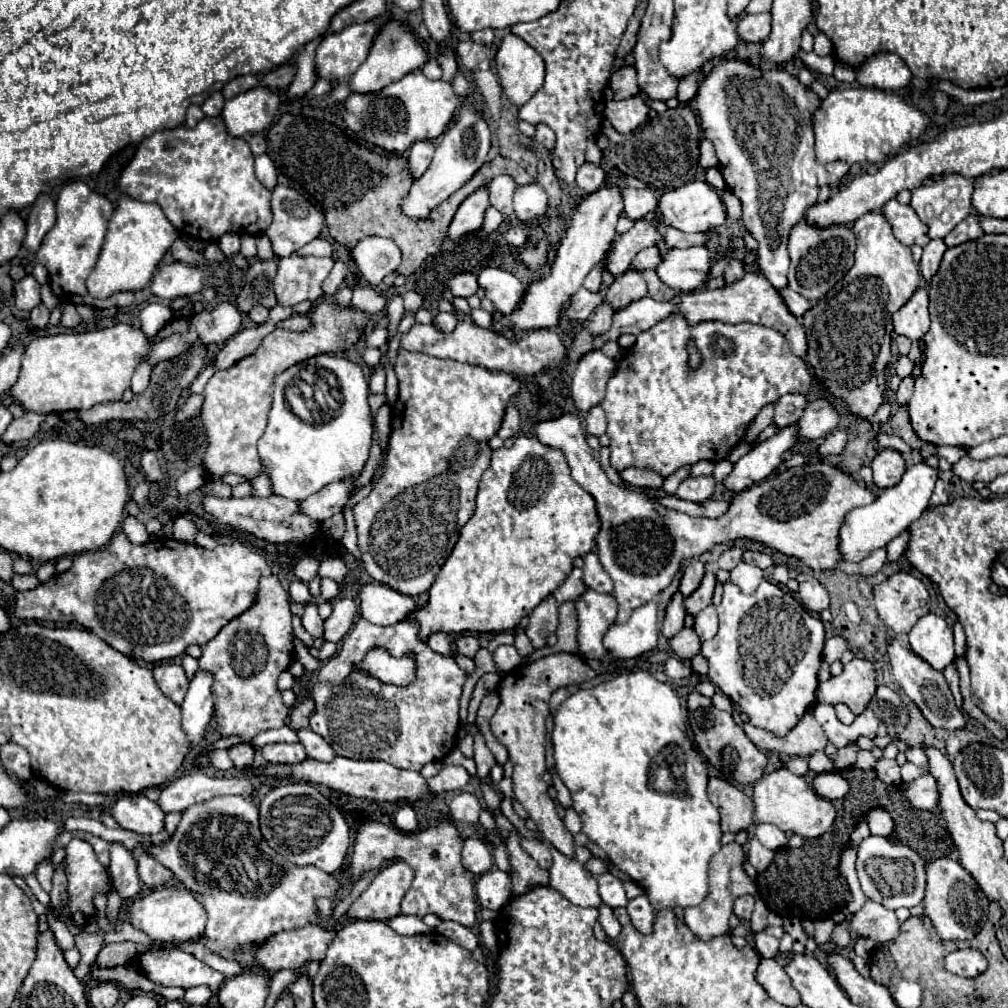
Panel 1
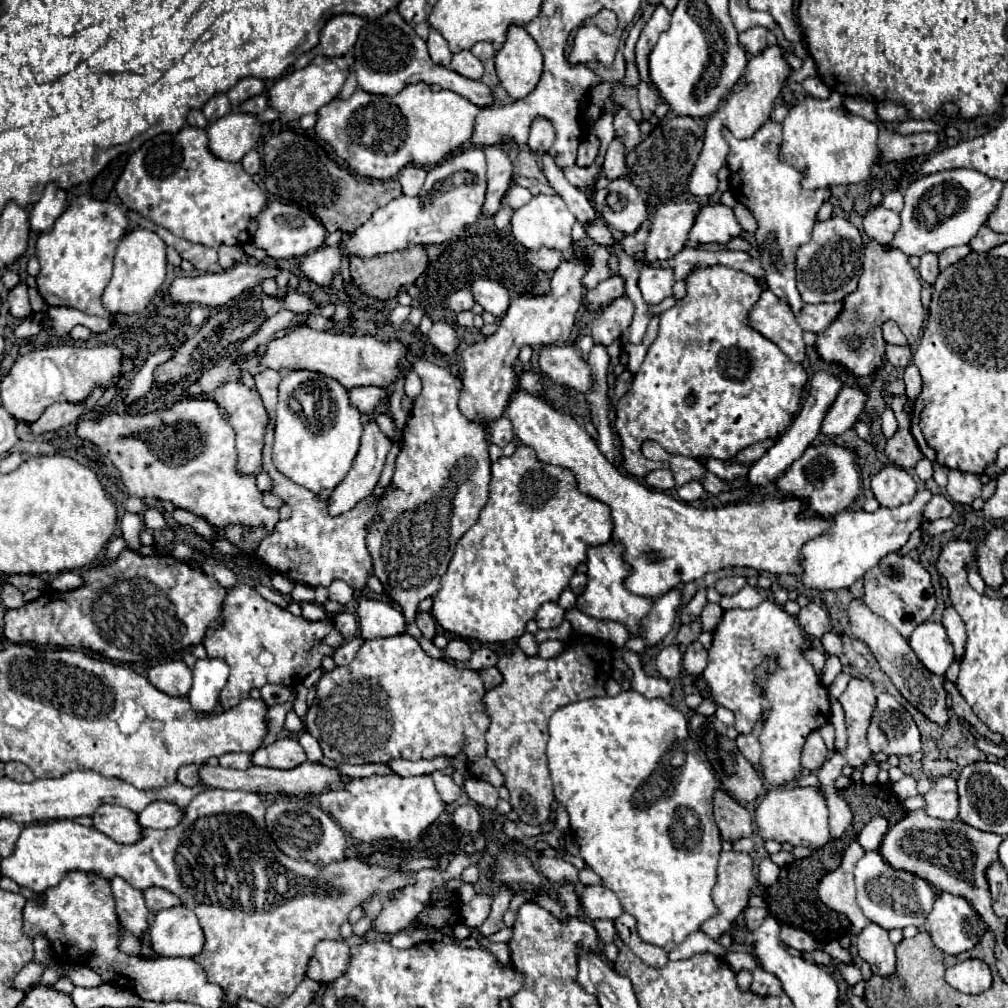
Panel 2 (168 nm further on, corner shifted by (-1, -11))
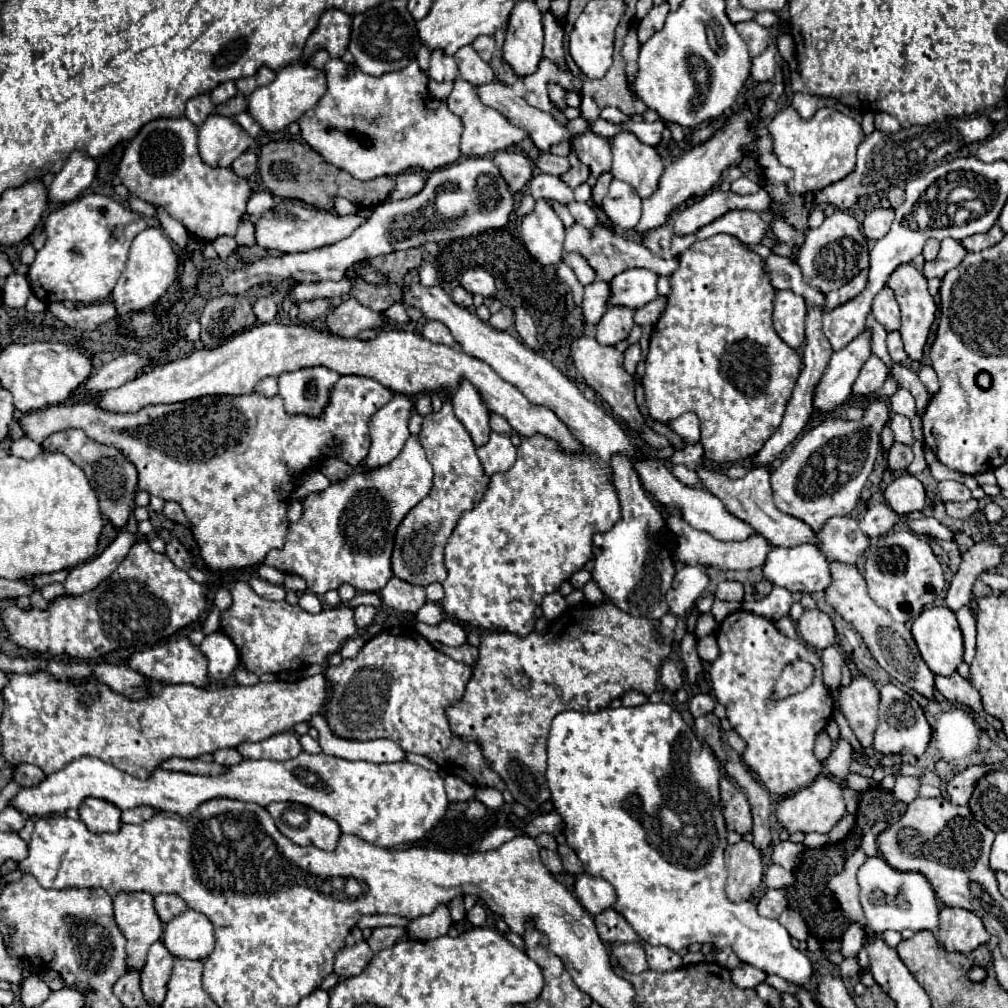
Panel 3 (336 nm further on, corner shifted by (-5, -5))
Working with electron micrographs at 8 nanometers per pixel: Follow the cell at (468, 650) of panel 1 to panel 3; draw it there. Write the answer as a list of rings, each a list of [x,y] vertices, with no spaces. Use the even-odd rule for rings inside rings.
[[[444,619],[440,625],[426,625],[426,623],[416,623],[416,629],[420,635],[428,641],[440,641],[442,645],[448,647],[460,647],[467,642],[467,634],[464,628],[455,621]]]

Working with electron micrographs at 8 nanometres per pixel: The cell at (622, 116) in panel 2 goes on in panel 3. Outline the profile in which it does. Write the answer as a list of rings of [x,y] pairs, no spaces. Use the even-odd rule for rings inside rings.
[[[622,131],[612,137],[612,175],[630,183],[642,199],[656,193],[658,181],[664,173],[664,163],[656,157],[656,149],[642,143],[634,133]]]

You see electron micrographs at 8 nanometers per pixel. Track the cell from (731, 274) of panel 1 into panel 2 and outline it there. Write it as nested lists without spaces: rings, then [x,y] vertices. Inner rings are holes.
[[[716,265],[716,267],[696,267],[696,271],[692,271],[692,275],[688,275],[686,279],[686,297],[684,299],[678,299],[676,305],[668,311],[664,311],[660,315],[660,331],[658,331],[658,337],[654,339],[654,343],[648,347],[648,353],[644,357],[644,363],[640,367],[640,371],[634,375],[634,381],[632,381],[632,387],[630,391],[618,401],[618,407],[616,407],[616,433],[622,441],[622,463],[624,463],[624,469],[642,479],[646,477],[646,473],[654,471],[654,469],[668,469],[668,463],[666,461],[650,461],[642,455],[642,443],[646,439],[654,439],[664,451],[668,451],[670,455],[684,455],[684,457],[712,457],[712,459],[730,459],[734,457],[738,451],[742,451],[744,447],[750,447],[758,441],[764,441],[764,439],[776,439],[780,437],[792,423],[792,419],[796,417],[796,411],[800,409],[800,397],[802,397],[802,391],[804,391],[804,385],[808,381],[808,375],[804,371],[804,367],[800,363],[794,363],[790,361],[782,349],[778,345],[774,345],[770,339],[766,339],[764,335],[760,335],[758,331],[754,331],[748,323],[748,313],[750,309],[754,307],[754,303],[760,299],[760,293],[762,293],[762,285],[748,273],[744,271],[736,271],[736,269],[730,269],[730,267],[724,267],[724,265]],[[688,397],[694,397],[694,403],[686,403]]]

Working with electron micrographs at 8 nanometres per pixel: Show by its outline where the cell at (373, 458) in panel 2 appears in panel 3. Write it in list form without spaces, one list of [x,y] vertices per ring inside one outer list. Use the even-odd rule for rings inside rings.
[[[394,395],[370,419],[370,451],[362,463],[362,473],[388,465],[404,447],[408,433],[408,417],[412,415],[412,401],[404,395]]]

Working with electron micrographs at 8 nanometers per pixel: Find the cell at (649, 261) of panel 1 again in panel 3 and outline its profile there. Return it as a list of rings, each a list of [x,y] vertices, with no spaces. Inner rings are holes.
[[[592,281],[590,285],[586,285],[582,301],[586,325],[596,325],[600,321],[600,317],[608,309],[608,301],[610,301],[610,285],[606,281]]]

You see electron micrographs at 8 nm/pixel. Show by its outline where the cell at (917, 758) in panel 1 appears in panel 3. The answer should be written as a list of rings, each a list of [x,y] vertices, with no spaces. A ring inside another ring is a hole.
[[[968,767],[964,771],[960,771],[958,775],[954,775],[948,783],[946,783],[946,793],[952,805],[968,805],[968,799],[972,795],[974,783],[988,773],[990,767]]]

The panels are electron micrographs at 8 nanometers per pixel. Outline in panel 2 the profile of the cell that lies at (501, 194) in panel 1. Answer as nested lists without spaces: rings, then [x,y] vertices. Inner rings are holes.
[[[512,185],[510,191],[506,193],[506,197],[504,197],[502,203],[504,203],[506,207],[520,209],[520,207],[526,205],[530,199],[532,199],[532,193],[530,193],[528,189],[524,189],[524,187],[520,187],[520,185]]]

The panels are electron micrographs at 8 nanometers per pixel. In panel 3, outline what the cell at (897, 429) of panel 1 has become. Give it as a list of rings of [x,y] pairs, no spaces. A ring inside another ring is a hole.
[[[894,443],[890,449],[888,449],[888,467],[892,471],[906,471],[908,465],[912,463],[912,447],[910,445],[904,445],[904,443]]]

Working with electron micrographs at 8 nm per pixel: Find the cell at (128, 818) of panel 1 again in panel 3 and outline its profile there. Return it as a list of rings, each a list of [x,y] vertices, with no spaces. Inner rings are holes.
[[[90,797],[88,801],[84,801],[84,805],[80,805],[80,819],[88,825],[90,831],[94,833],[116,833],[122,825],[122,811],[116,809],[116,805],[108,803],[108,801],[100,801]]]

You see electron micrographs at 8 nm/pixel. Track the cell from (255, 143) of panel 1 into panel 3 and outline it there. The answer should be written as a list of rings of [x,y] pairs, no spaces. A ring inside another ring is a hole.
[[[250,151],[242,153],[242,155],[232,163],[232,169],[234,169],[238,175],[242,175],[242,177],[252,175],[252,173],[258,169],[258,155],[256,155],[256,153],[250,153]]]

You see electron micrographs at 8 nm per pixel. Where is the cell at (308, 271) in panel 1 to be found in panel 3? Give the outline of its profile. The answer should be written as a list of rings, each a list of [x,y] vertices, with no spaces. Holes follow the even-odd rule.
[[[260,297],[254,303],[254,313],[256,313],[258,323],[270,323],[278,313],[278,305],[272,297]]]

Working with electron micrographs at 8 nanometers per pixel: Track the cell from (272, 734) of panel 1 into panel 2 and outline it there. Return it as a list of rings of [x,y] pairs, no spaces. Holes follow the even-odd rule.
[[[184,765],[184,767],[178,771],[178,781],[184,783],[184,785],[196,785],[196,783],[200,783],[200,777],[198,777],[200,767],[202,767],[202,765]]]

